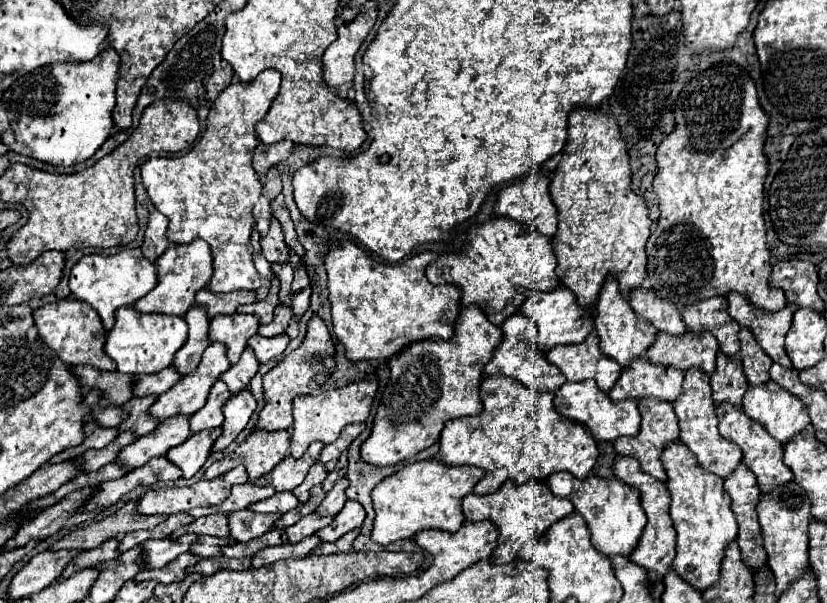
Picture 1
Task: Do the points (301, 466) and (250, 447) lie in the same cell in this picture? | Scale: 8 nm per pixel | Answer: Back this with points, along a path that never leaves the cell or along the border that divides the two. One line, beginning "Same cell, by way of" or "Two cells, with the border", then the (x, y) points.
Two cells, with the border (267, 476), (270, 474), (270, 471), (272, 471), (272, 469), (274, 469), (274, 467), (278, 465), (278, 463), (281, 463), (287, 456), (289, 456)

